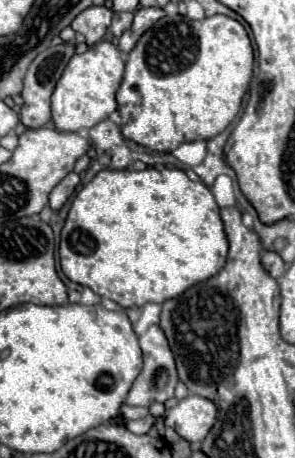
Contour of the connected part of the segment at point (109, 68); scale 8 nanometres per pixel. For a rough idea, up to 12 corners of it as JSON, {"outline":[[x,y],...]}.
{"outline":[[109,41],[73,55],[51,97],[55,127],[89,129],[117,109],[125,71]]}

